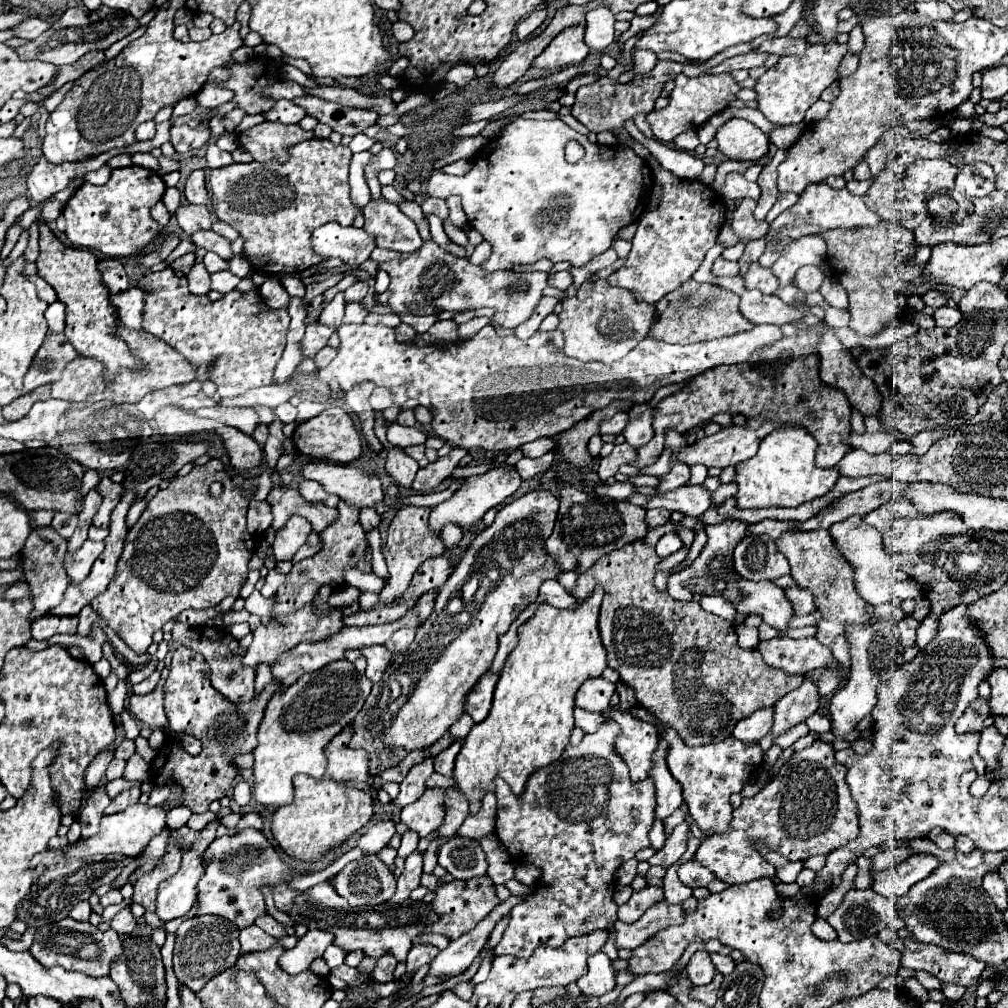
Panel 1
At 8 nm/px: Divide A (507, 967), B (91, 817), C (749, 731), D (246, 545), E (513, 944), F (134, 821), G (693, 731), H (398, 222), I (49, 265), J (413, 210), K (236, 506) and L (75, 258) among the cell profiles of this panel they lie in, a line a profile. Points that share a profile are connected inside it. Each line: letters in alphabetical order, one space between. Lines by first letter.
A
B
C
D K
E
F
G
H
I L
J

